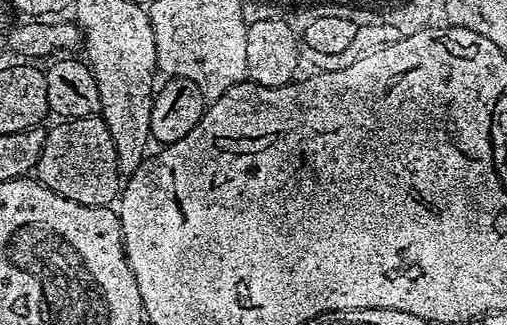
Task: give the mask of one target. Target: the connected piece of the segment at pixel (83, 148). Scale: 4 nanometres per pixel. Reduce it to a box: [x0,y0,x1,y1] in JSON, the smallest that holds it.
[35,115,119,208]

